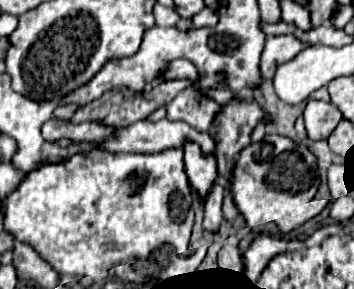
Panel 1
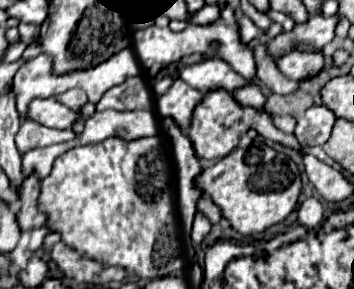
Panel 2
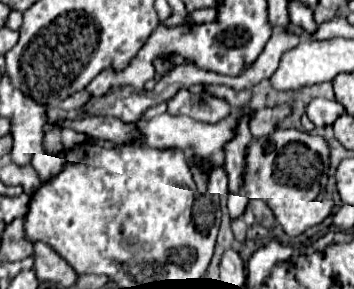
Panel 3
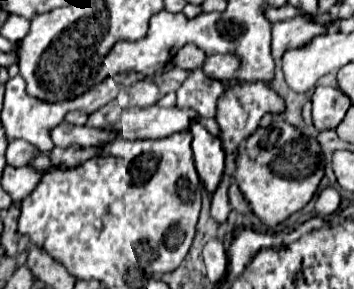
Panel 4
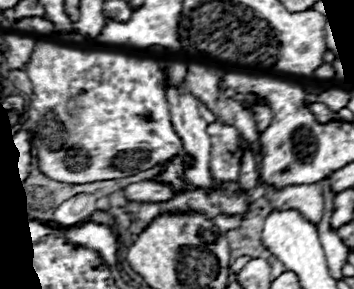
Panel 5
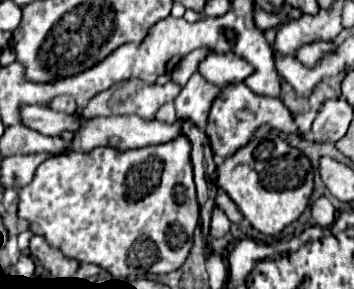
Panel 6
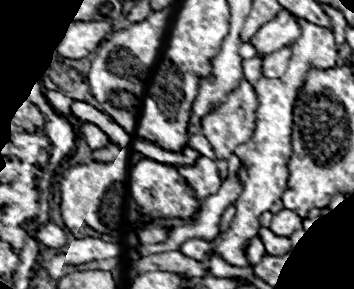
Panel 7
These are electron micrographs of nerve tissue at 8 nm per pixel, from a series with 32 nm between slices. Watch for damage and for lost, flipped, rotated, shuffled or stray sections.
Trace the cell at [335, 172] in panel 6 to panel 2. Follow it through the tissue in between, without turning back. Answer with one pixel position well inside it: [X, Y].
[335, 187]

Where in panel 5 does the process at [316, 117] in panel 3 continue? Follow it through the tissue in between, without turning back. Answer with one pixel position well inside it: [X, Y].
[255, 276]

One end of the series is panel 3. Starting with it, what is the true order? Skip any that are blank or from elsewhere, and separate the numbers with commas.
3, 5, 1, 4, 6, 2, 7

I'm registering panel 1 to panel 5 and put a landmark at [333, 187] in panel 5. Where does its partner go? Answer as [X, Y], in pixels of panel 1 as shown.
[278, 24]

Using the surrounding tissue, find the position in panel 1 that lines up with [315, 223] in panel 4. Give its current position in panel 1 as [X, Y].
[328, 229]

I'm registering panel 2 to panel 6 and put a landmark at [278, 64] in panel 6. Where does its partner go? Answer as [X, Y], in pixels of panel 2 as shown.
[264, 73]

